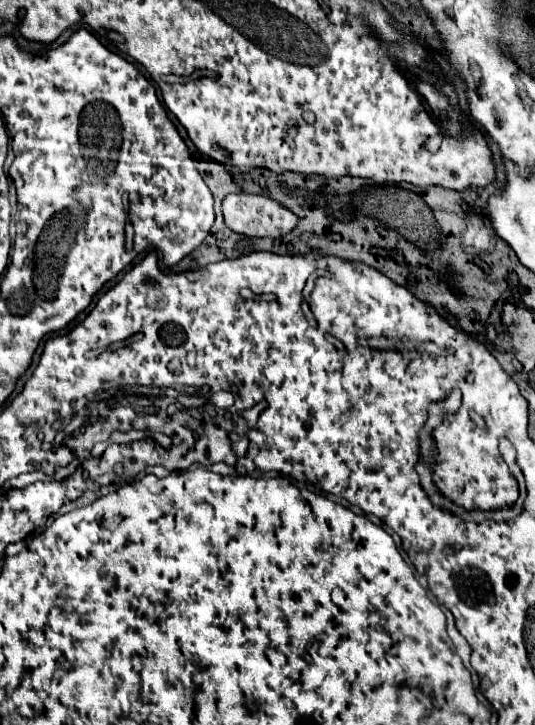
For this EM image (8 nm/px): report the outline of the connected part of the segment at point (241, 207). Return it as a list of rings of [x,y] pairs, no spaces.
[[[231,193],[223,201],[225,225],[249,237],[283,237],[295,225],[297,217],[277,201],[261,195]]]

